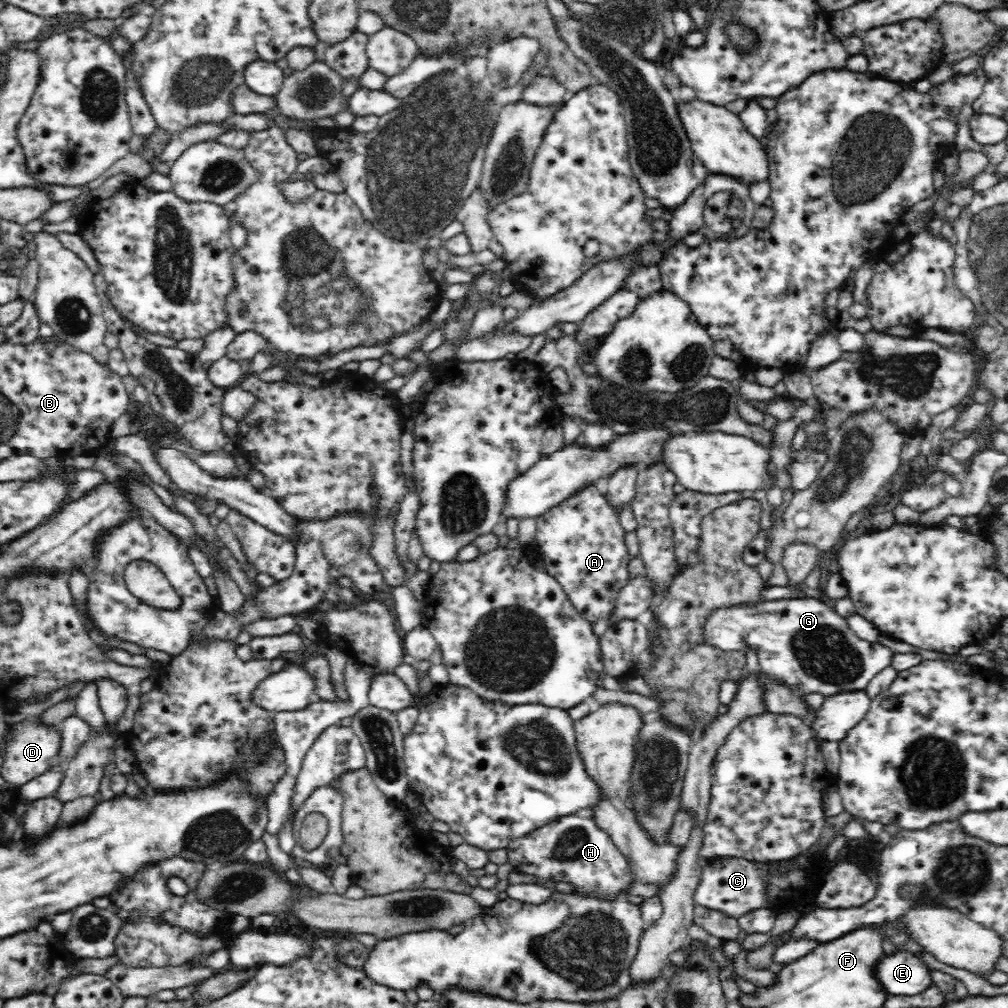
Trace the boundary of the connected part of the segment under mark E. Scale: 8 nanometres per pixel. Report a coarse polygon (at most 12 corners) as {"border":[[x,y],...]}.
{"border":[[897,950],[875,964],[890,994],[918,994],[934,985],[928,966]]}

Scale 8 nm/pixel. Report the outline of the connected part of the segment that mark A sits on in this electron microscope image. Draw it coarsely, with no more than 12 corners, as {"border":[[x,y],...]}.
{"border":[[595,484],[537,516],[543,571],[610,618],[631,558]]}

